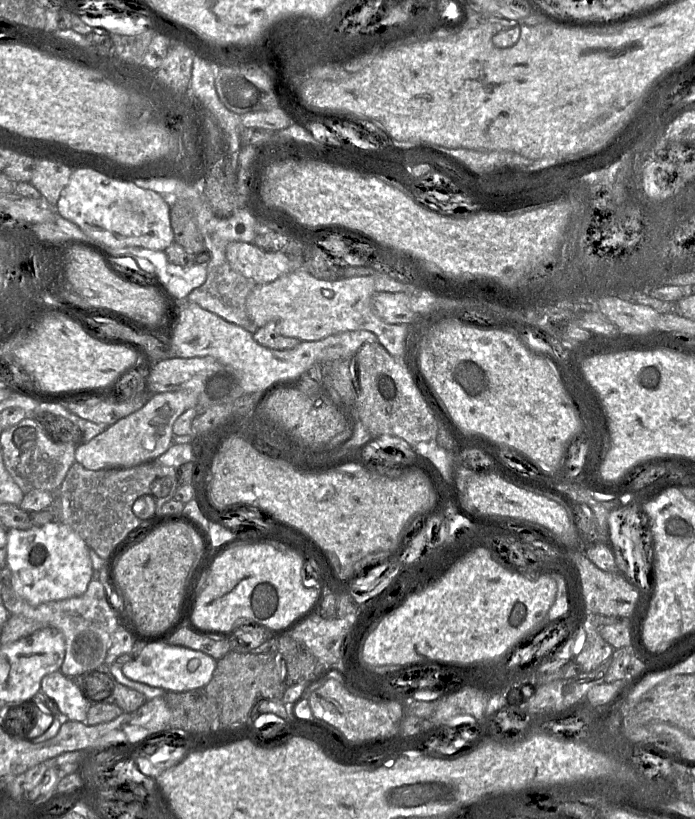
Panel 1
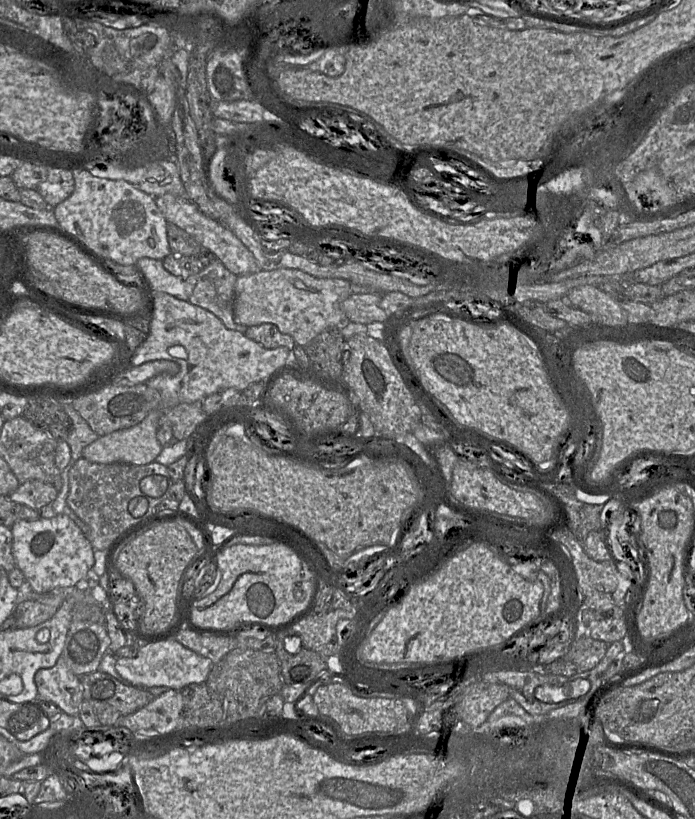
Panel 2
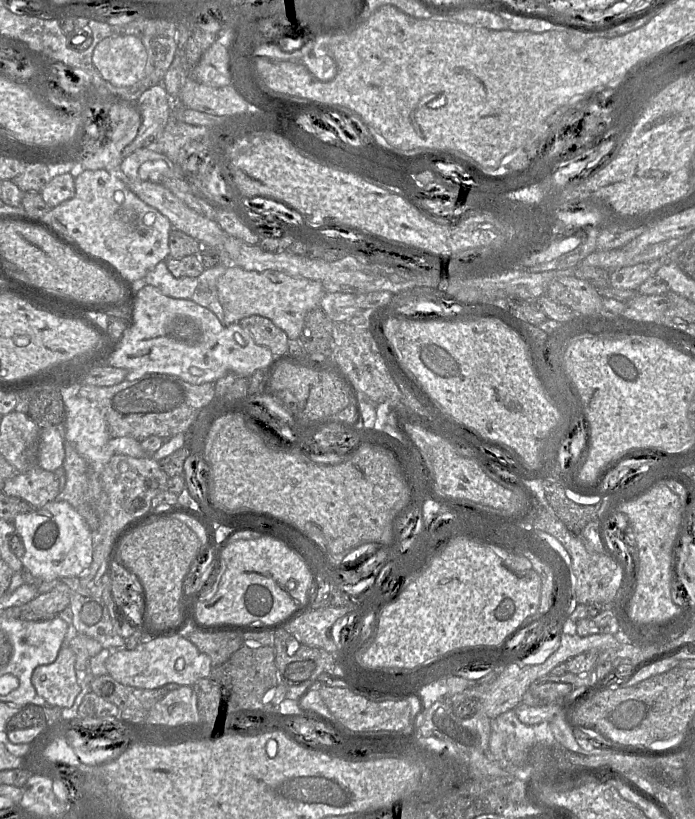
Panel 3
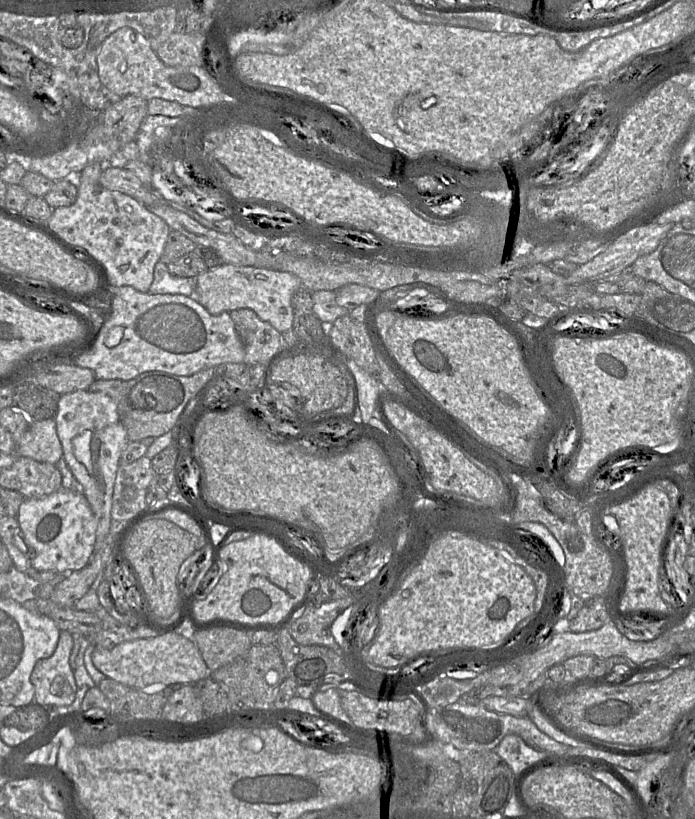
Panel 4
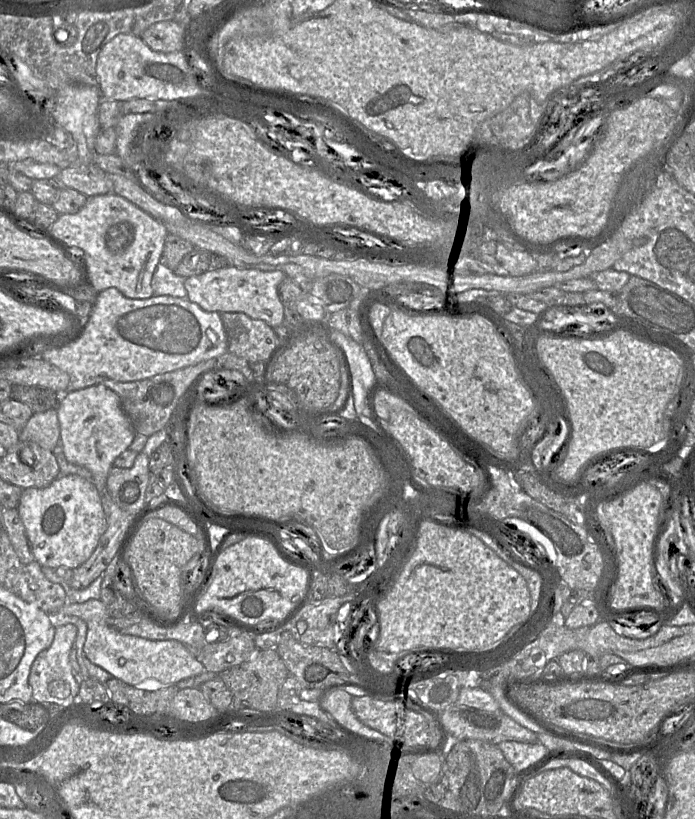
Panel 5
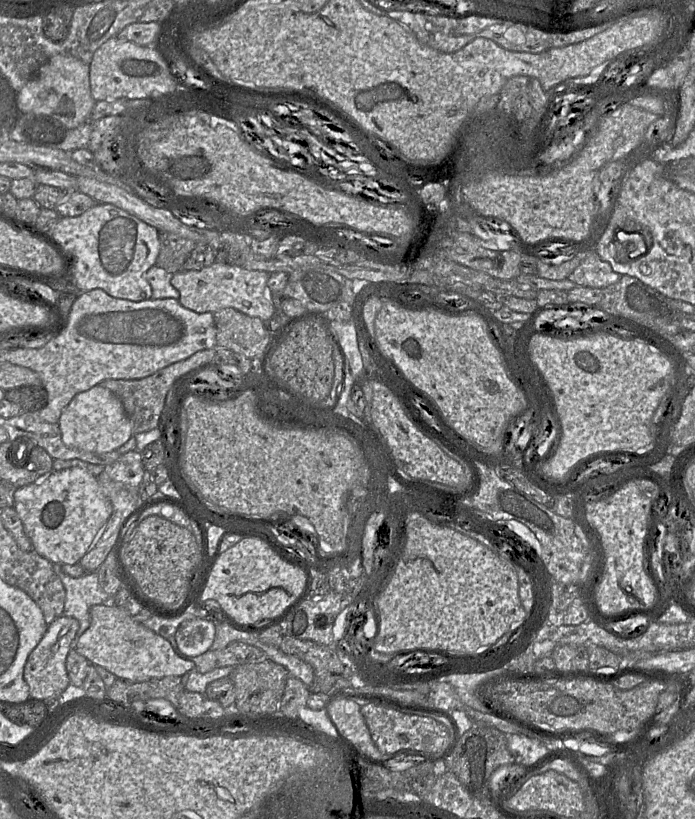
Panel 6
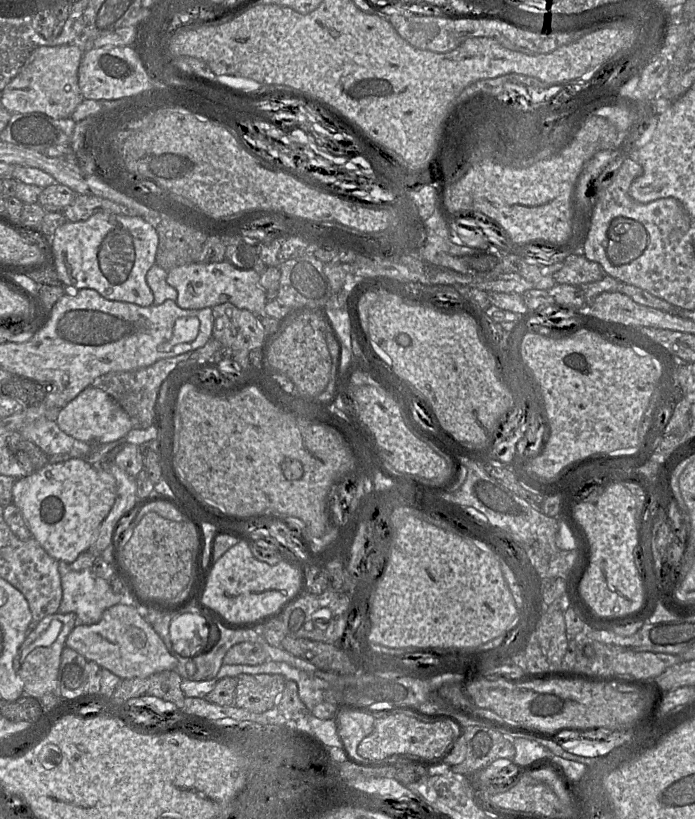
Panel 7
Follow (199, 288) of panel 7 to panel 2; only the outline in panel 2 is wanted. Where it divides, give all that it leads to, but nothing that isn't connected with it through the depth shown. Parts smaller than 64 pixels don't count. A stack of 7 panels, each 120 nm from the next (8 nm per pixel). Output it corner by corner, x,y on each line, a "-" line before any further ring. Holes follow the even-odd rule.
299,269
261,270
239,275
235,284
234,321
247,327
273,324
281,333
290,335
296,345
305,347
324,330
351,322
343,311
343,302
351,294
348,280
317,278

